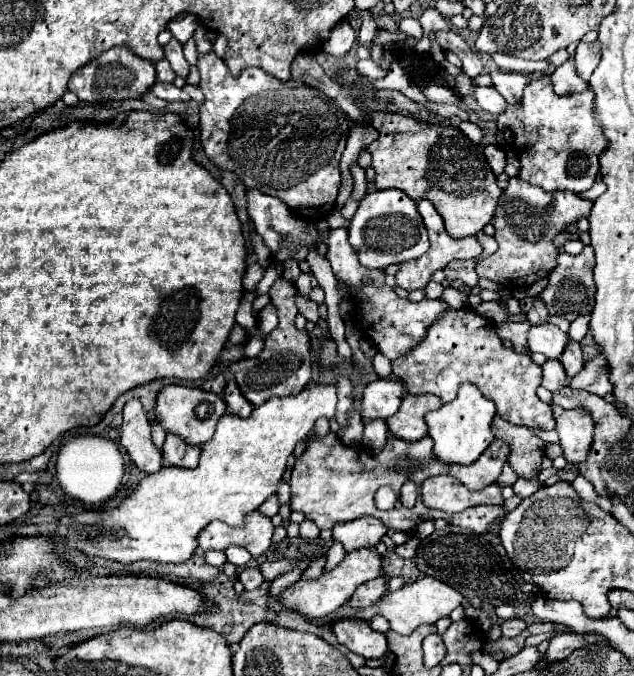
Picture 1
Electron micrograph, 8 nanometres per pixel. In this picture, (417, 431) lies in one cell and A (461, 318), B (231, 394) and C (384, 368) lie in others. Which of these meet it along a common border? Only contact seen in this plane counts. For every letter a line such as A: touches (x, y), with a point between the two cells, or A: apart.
A: touches (426, 393)
B: apart
C: apart

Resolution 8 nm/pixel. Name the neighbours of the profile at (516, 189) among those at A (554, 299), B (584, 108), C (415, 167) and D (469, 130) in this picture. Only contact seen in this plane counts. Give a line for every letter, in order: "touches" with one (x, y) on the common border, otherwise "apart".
A: touches (555, 265)
B: touches (545, 189)
C: touches (496, 204)
D: apart

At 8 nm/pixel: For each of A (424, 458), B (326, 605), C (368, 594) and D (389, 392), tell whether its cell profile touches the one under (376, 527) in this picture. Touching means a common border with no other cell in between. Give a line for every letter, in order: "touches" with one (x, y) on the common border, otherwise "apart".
A: touches (361, 517)
B: touches (361, 548)
C: apart
D: apart

